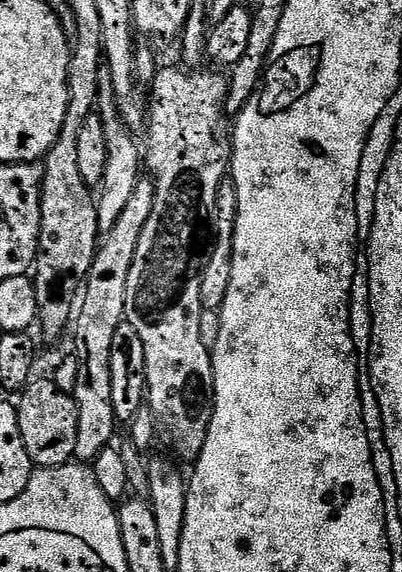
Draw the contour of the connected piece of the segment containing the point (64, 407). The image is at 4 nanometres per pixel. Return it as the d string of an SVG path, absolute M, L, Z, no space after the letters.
M33 380L18 395L17 405L21 420L21 436L29 451L32 467L66 466L75 457L77 445L78 405L74 397L57 388L54 381Z

